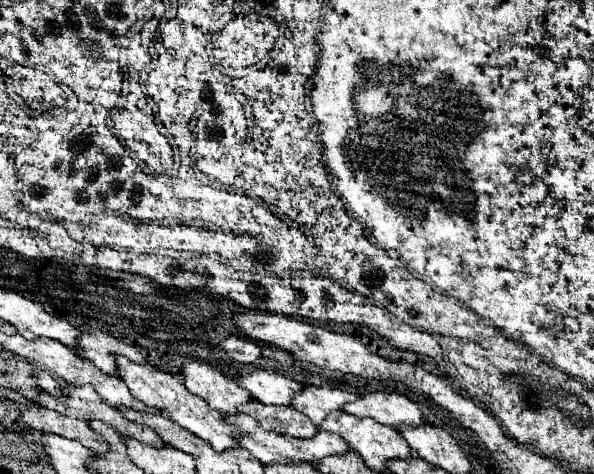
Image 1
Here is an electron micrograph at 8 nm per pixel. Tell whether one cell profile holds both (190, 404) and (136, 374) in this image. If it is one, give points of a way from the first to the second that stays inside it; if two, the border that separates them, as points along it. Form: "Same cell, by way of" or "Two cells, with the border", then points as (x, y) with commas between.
Same cell, by way of (190, 402), (169, 382)

